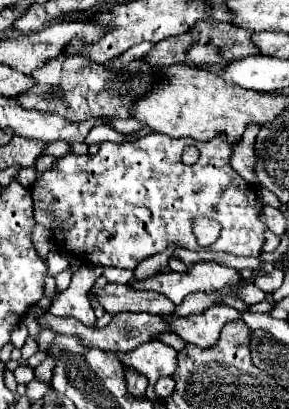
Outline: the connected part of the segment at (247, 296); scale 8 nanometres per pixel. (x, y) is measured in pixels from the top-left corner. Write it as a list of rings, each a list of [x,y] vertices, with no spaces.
[[[241,281],[239,287],[235,287],[233,291],[225,291],[225,293],[237,293],[237,295],[241,295],[241,299],[243,299],[247,305],[253,305],[253,303],[259,303],[259,301],[265,299],[265,293],[263,293],[259,287],[255,287],[253,283],[247,285],[247,287],[243,287],[243,281]]]

